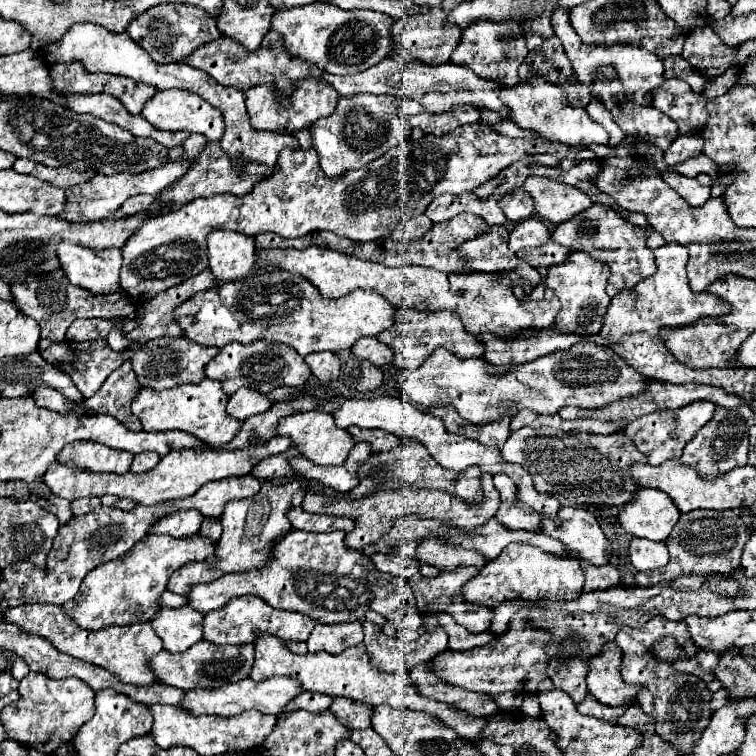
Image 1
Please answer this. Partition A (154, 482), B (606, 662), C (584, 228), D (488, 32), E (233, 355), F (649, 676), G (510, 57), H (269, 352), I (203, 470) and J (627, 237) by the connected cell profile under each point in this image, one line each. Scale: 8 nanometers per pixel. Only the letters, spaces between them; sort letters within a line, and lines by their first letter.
A I
B
C J
D G
E H
F

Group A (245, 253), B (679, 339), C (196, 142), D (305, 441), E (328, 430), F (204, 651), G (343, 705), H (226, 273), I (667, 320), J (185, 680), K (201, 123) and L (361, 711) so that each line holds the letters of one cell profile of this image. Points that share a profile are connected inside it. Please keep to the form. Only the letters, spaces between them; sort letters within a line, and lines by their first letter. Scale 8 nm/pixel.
A H
B
C
D E
F J
G L
I
K

